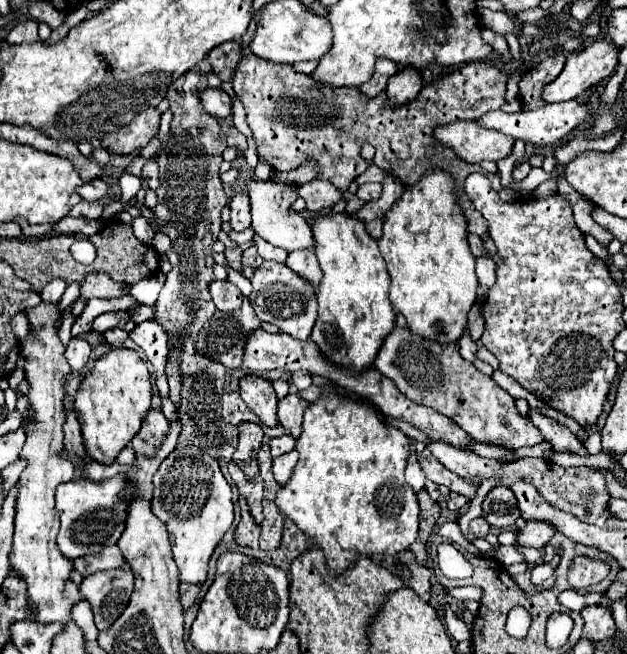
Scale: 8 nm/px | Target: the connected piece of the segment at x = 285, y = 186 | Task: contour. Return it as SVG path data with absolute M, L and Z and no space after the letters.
M252 180L246 184L246 192L250 196L252 208L252 228L260 238L266 242L292 252L294 248L314 248L314 236L308 220L290 210L290 204L298 198L298 184L296 182L274 182L274 180Z

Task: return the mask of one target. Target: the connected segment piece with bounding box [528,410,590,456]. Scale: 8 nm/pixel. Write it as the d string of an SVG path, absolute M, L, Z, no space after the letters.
M530 410L528 416L534 422L534 426L544 434L544 440L548 444L552 444L554 452L572 452L572 454L578 454L578 456L590 456L588 450L586 450L586 446L566 426L558 424L552 418L542 416L536 410Z

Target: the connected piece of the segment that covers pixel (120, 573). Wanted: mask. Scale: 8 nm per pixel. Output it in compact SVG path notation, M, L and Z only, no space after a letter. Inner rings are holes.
M130 568L104 570L90 574L80 584L82 598L92 606L98 630L108 630L126 608L134 590L134 574Z

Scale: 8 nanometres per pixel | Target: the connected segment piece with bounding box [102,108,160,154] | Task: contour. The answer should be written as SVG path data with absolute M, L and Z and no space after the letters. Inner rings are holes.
M154 108L142 110L128 126L116 130L114 134L106 134L106 138L102 138L102 146L108 152L132 154L132 152L144 148L148 144L148 140L152 136L156 136L158 120L160 120L158 110L154 110Z

